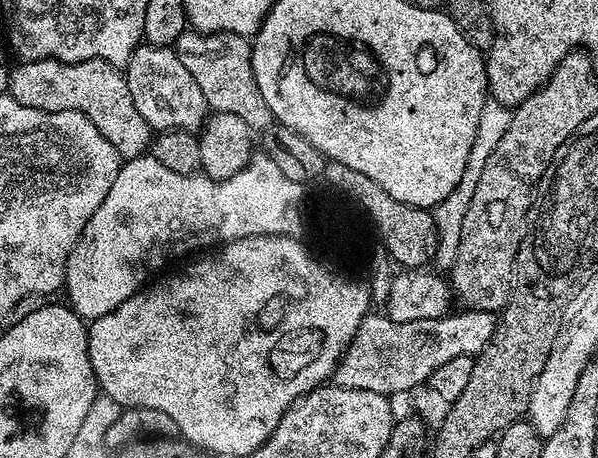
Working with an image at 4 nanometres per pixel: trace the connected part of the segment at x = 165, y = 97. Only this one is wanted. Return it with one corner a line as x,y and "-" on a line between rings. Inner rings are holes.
140,44
124,66
125,82
131,91
131,99
139,115
149,124
150,130
187,129
197,131
204,126
211,110
199,83
191,76
191,71
183,67
179,55
169,47
156,49
153,45

